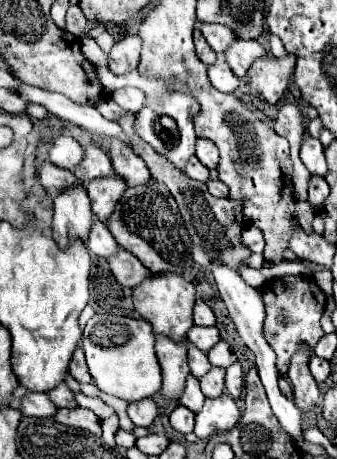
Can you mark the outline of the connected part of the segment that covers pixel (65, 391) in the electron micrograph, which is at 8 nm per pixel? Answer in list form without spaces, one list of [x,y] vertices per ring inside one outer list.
[[[61,382],[57,388],[53,388],[53,392],[47,392],[49,400],[53,400],[53,404],[57,408],[73,408],[77,406],[75,398],[73,398],[73,392],[67,388],[65,382]]]

